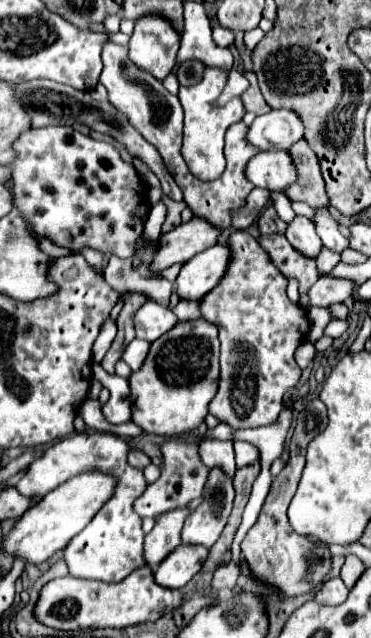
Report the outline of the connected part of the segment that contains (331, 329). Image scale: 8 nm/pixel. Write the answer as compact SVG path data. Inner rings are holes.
M332 319L324 329L324 334L328 335L328 337L332 337L332 339L336 339L336 337L340 337L340 335L346 331L346 327L348 327L348 325L346 325L346 321Z

